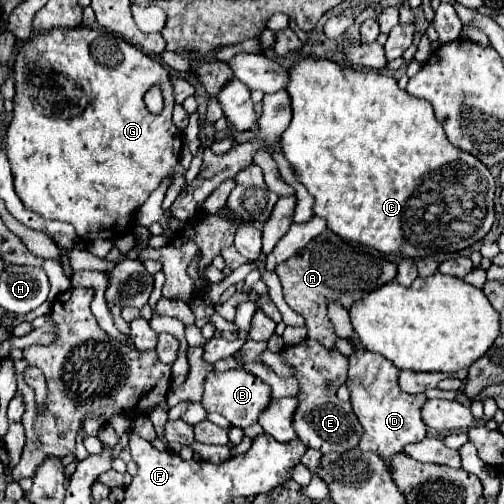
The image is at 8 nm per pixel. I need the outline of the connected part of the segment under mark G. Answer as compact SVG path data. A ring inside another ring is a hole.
M85 26L79 28L55 28L49 30L47 34L41 36L33 36L31 40L27 40L27 44L19 50L17 58L15 58L15 108L13 108L13 120L9 124L7 130L7 158L11 162L11 170L13 170L13 178L15 178L15 192L21 198L21 202L25 204L25 208L41 214L41 218L45 220L59 220L59 222L69 222L75 230L77 236L83 238L87 236L89 242L97 240L97 238L113 238L123 232L129 230L133 218L135 218L135 210L149 198L149 194L153 190L159 188L159 184L171 176L185 176L185 168L179 162L179 152L181 152L181 138L179 138L179 128L173 124L171 120L171 108L173 108L173 88L167 82L167 74L163 74L163 64L159 64L157 60L153 60L151 56L147 56L145 52L141 52L139 48L131 46L129 42L125 42L123 38L109 34L105 30L91 30ZM153 82L161 82L163 86L163 98L165 98L165 108L161 114L151 114L145 104L143 104L143 94L147 92L147 88Z

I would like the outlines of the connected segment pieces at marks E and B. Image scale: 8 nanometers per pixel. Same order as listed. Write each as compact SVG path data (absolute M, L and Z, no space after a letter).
M305 338L301 344L283 348L281 356L297 370L299 380L299 408L295 412L293 428L305 446L319 450L321 454L337 452L343 454L345 450L357 448L363 426L359 424L357 416L353 414L351 402L341 402L337 397L337 390L347 380L349 360L337 350L327 350L319 342Z
M235 368L229 372L211 372L205 378L205 392L203 392L203 406L207 412L219 412L223 414L233 426L247 428L251 424L257 424L257 418L261 416L261 410L269 406L271 402L269 386L265 386L257 376L249 374L245 368Z

